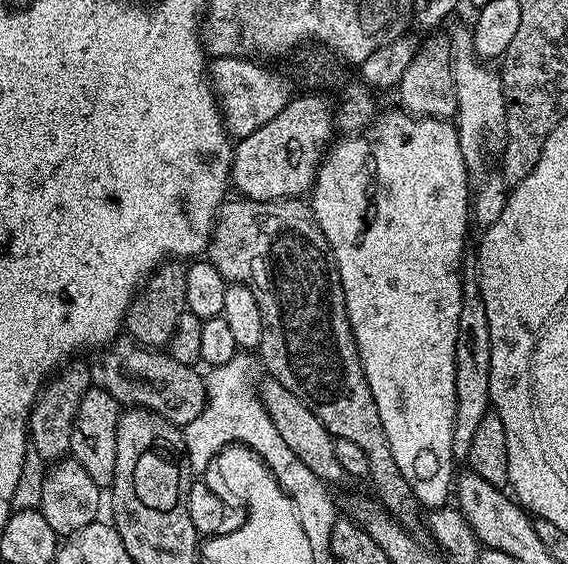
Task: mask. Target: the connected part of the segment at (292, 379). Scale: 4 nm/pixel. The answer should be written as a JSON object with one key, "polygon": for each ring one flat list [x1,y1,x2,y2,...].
{"polygon":[[299,198,269,202,228,199,215,217,209,259,232,285,244,284,259,307,259,324,263,329,259,332,258,359,261,364,263,359,266,375,281,382,289,394,297,394,297,398,301,398,301,402,317,414,336,440,348,440,365,450,369,458,369,484,375,487,378,503,400,524,411,526,415,515,421,512,421,505,413,490,409,490,405,474,397,470,393,450,389,450,389,438,385,438,385,426,381,426,381,414,377,414,377,402,373,402,373,390,369,390,355,335,347,317,339,267,310,203]]}

